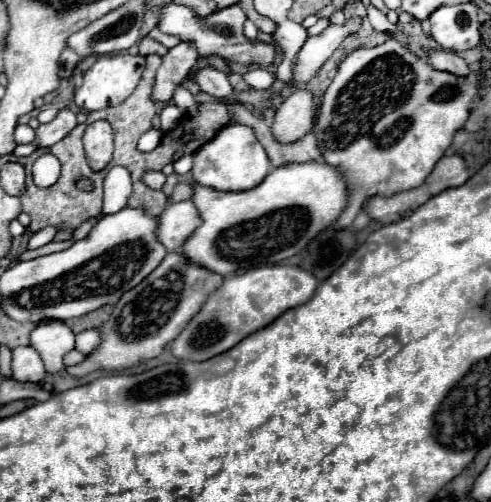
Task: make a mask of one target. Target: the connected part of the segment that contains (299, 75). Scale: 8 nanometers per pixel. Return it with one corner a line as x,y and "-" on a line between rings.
351,19
345,25
329,25
319,35
309,37
293,63
293,85
307,83
321,65
333,55
333,51
341,45
341,41
359,29
359,19

